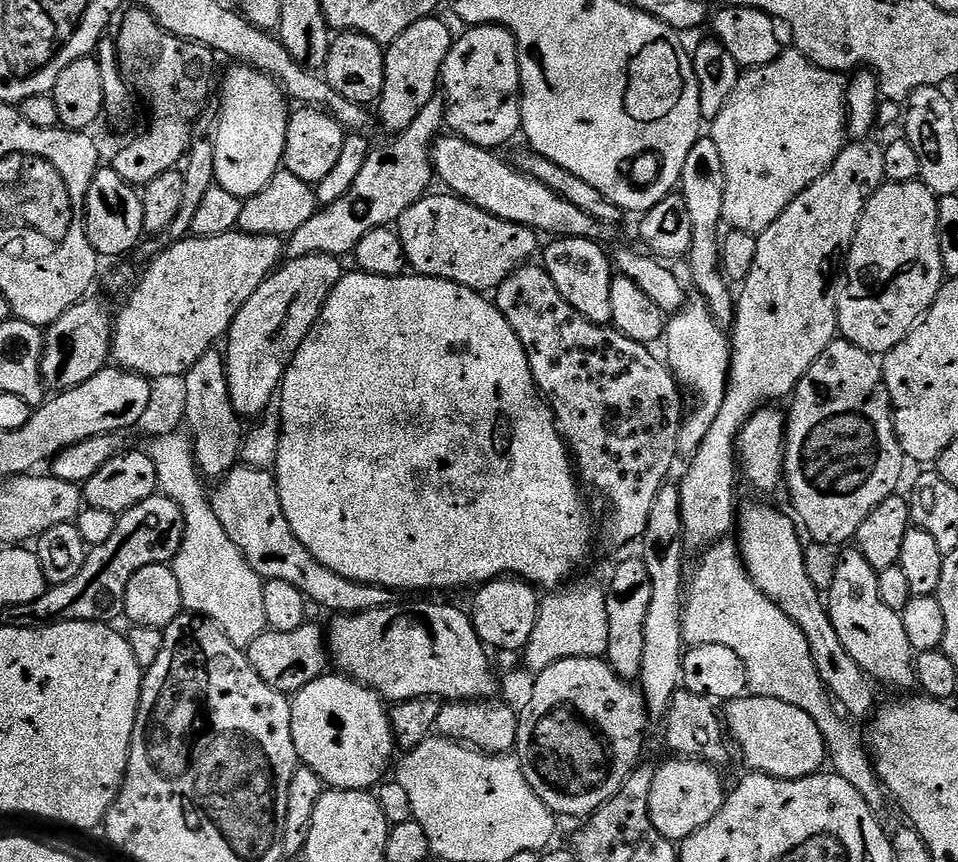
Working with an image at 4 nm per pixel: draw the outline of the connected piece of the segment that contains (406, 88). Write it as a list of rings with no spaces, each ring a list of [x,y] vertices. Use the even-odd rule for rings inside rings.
[[[431,15],[424,20],[414,22],[414,26],[410,26],[410,30],[406,30],[394,43],[387,45],[384,54],[384,89],[378,101],[378,109],[380,108],[378,120],[384,123],[385,130],[392,132],[391,134],[404,132],[406,126],[410,126],[410,122],[414,122],[414,118],[418,118],[422,106],[426,106],[426,102],[430,102],[437,95],[444,63],[448,57],[448,51],[451,50],[454,43],[454,32],[451,32],[442,21],[436,19],[435,15]]]

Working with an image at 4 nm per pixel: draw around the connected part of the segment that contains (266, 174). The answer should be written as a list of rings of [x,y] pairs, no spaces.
[[[247,66],[232,67],[236,68],[229,70],[228,77],[224,80],[224,85],[222,85],[221,88],[219,85],[218,88],[218,96],[220,92],[220,121],[215,121],[214,124],[214,139],[216,142],[216,145],[214,146],[214,170],[216,171],[216,184],[219,188],[222,190],[230,190],[230,194],[234,194],[235,196],[247,198],[262,191],[270,182],[270,178],[274,178],[274,174],[281,171],[284,163],[284,147],[286,146],[286,130],[288,129],[290,104],[271,76],[266,75],[264,72],[260,72],[257,68],[249,68]]]

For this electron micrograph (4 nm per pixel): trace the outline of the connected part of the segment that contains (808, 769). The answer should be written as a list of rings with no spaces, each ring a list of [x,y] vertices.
[[[745,694],[729,700],[722,708],[722,723],[727,735],[740,747],[744,764],[753,773],[779,780],[815,776],[826,764],[824,739],[810,714],[769,696]]]

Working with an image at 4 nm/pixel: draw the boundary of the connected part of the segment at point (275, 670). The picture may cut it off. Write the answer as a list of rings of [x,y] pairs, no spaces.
[[[304,623],[298,630],[273,632],[266,630],[246,650],[250,666],[254,666],[254,674],[266,682],[266,686],[274,686],[274,690],[285,694],[295,694],[302,691],[310,682],[325,675],[324,668],[330,661],[330,653],[326,643],[326,632],[323,627]]]

